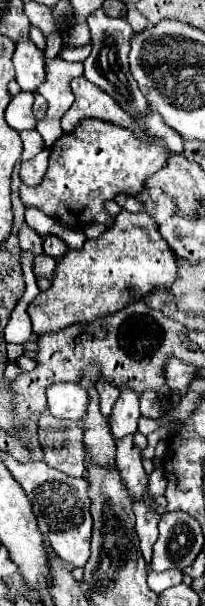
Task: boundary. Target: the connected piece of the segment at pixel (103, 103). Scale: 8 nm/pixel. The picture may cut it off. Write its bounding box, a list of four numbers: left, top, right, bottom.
[61,76,137,132]

